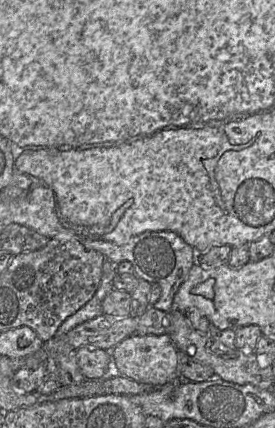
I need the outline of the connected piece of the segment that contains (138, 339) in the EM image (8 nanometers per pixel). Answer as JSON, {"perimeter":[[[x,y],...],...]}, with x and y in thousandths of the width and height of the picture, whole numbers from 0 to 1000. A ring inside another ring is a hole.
{"perimeter":[[[615,780],[476,783],[444,794],[400,820],[411,848],[429,869],[505,895],[589,902],[625,890],[687,890],[655,881],[647,818]]]}

